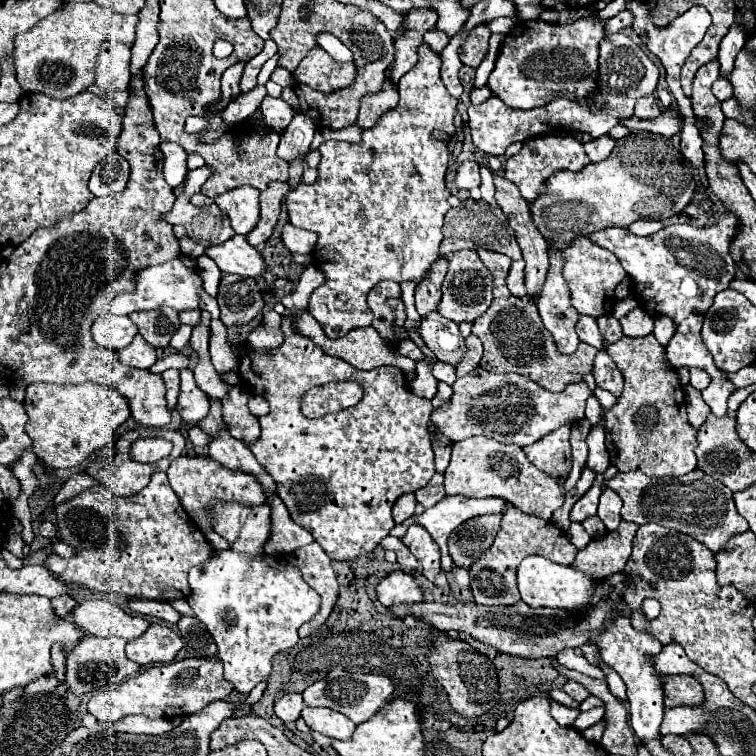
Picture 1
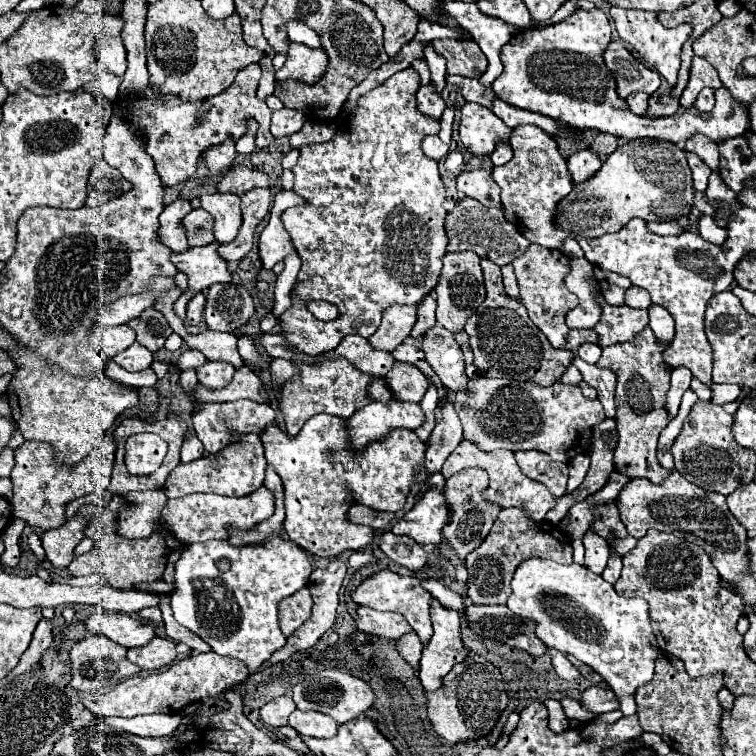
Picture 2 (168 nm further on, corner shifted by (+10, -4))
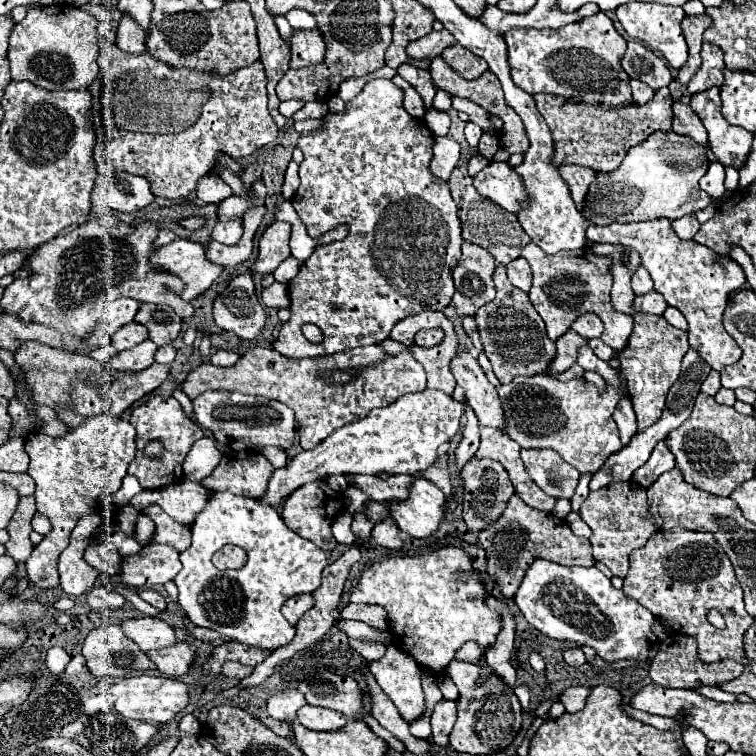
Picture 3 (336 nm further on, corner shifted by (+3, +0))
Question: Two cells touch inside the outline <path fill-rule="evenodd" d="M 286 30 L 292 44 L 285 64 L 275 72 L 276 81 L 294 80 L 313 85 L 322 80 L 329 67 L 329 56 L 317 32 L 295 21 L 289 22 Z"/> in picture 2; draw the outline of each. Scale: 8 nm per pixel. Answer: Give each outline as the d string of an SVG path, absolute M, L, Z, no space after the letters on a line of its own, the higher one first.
M295 21L289 22L288 25L286 25L286 30L290 42L305 44L305 46L309 46L309 48L315 50L323 50L321 38L319 38L319 35L315 30L309 28L306 24Z
M292 43L286 62L275 72L276 81L294 80L313 85L325 77L329 56L325 50L315 50L305 44Z

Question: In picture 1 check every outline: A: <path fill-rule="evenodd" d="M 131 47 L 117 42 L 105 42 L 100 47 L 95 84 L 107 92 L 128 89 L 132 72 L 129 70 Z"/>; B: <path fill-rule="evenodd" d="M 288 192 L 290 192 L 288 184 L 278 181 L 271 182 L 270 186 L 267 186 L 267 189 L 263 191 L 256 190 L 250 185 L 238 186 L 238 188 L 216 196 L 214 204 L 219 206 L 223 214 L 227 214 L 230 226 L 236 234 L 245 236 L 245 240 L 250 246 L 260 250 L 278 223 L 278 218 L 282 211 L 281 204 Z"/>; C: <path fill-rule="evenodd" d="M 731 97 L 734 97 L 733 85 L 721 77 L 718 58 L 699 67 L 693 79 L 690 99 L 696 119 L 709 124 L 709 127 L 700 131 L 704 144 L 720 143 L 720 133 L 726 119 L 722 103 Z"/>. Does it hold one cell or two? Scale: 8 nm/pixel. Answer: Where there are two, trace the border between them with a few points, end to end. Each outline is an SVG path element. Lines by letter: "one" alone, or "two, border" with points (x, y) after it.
A: one
B: two, border (260, 191), (258, 195), (258, 220), (252, 230), (244, 235)
C: two, border (720, 77), (711, 85), (711, 90), (722, 102)

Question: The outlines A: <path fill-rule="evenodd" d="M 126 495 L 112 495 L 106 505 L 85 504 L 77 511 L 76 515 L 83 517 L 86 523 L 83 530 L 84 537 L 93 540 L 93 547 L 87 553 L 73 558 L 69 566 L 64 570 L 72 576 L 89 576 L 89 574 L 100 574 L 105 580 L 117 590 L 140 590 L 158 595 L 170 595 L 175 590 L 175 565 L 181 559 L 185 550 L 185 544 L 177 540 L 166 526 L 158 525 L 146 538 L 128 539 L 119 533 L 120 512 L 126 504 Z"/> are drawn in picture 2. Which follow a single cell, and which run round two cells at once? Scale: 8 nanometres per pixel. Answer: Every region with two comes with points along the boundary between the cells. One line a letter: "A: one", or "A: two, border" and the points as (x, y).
A: one

